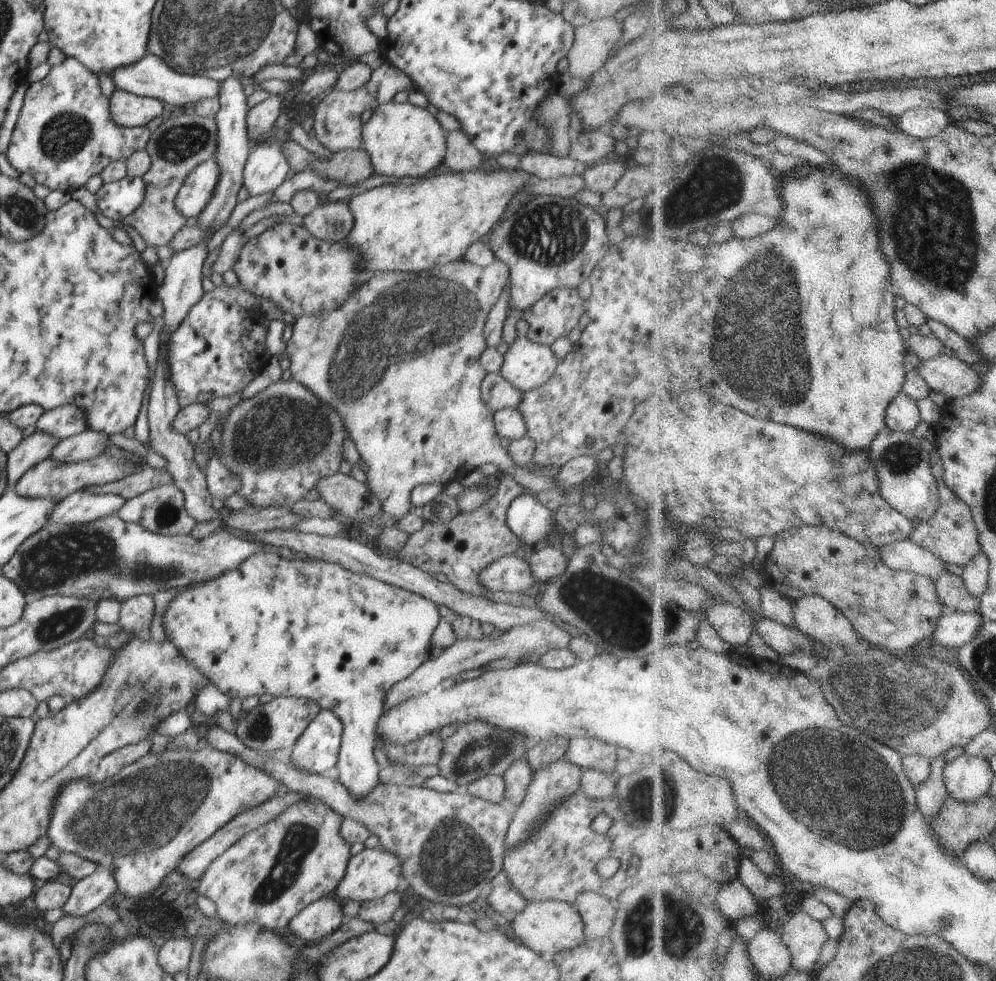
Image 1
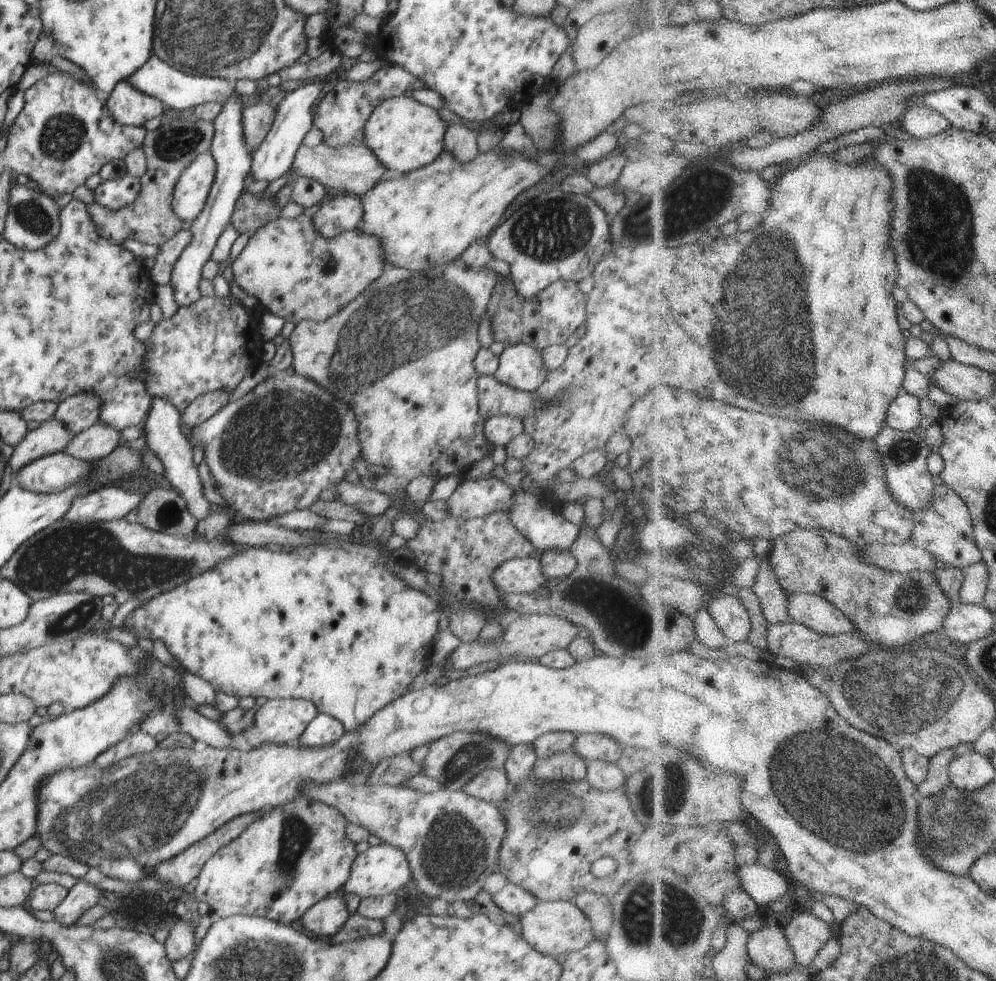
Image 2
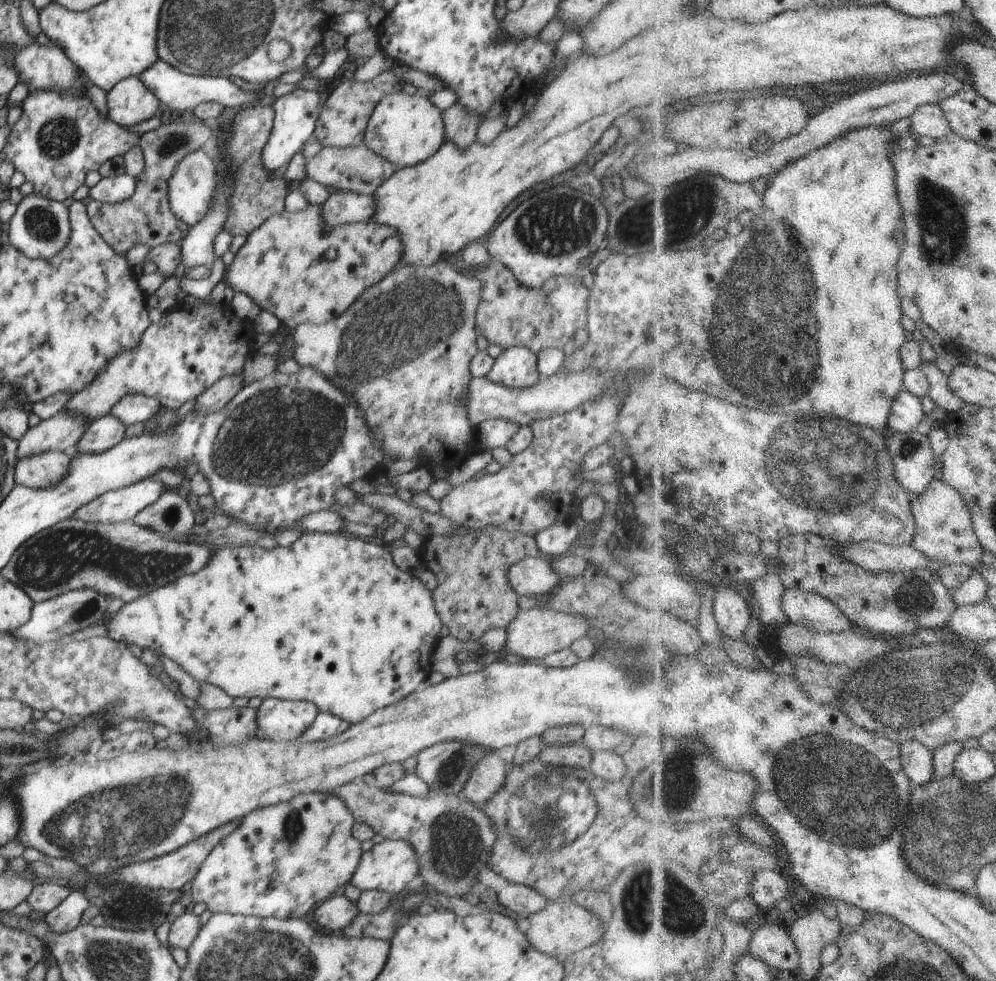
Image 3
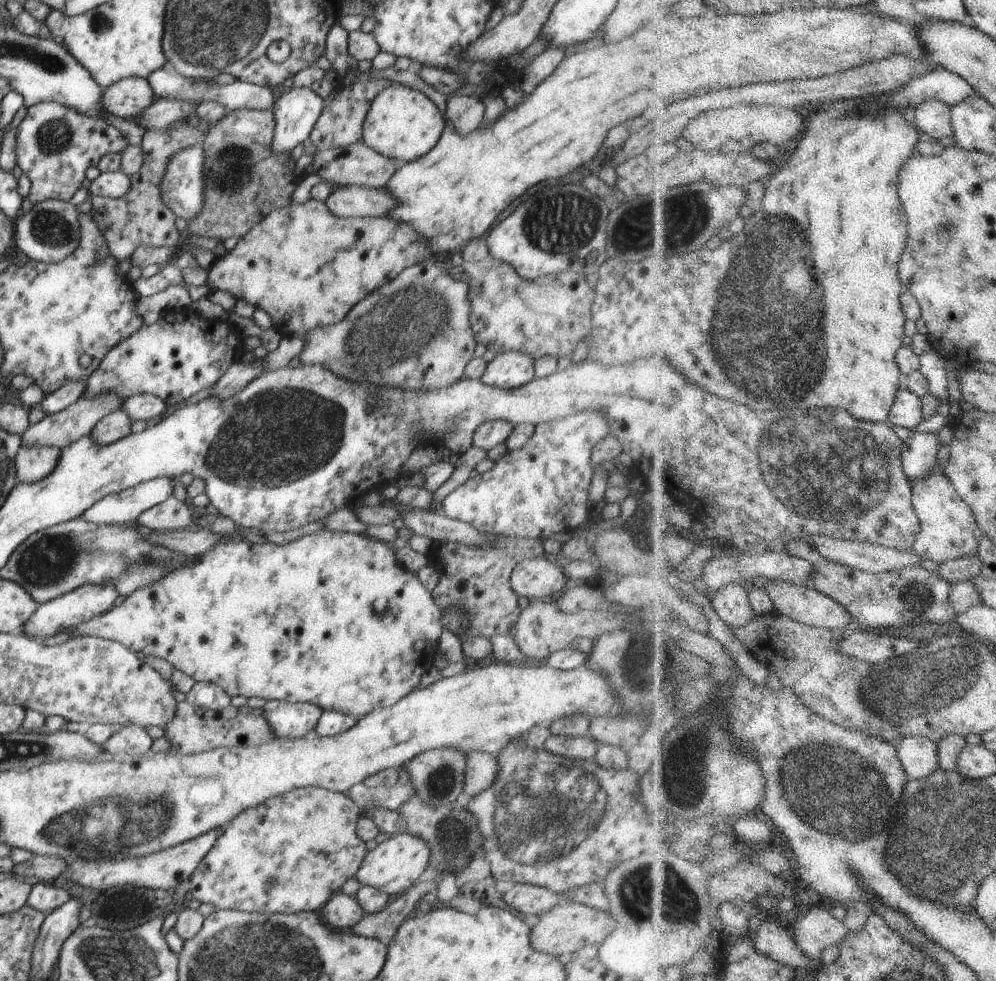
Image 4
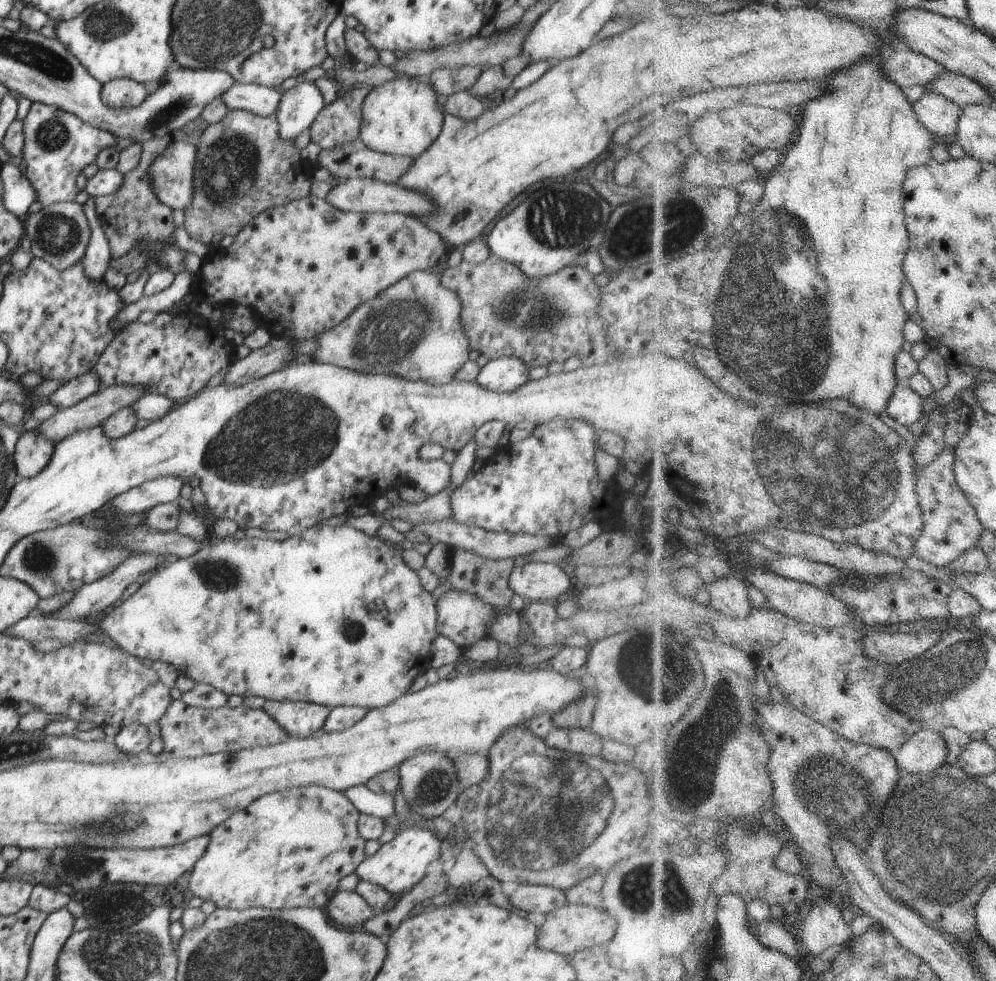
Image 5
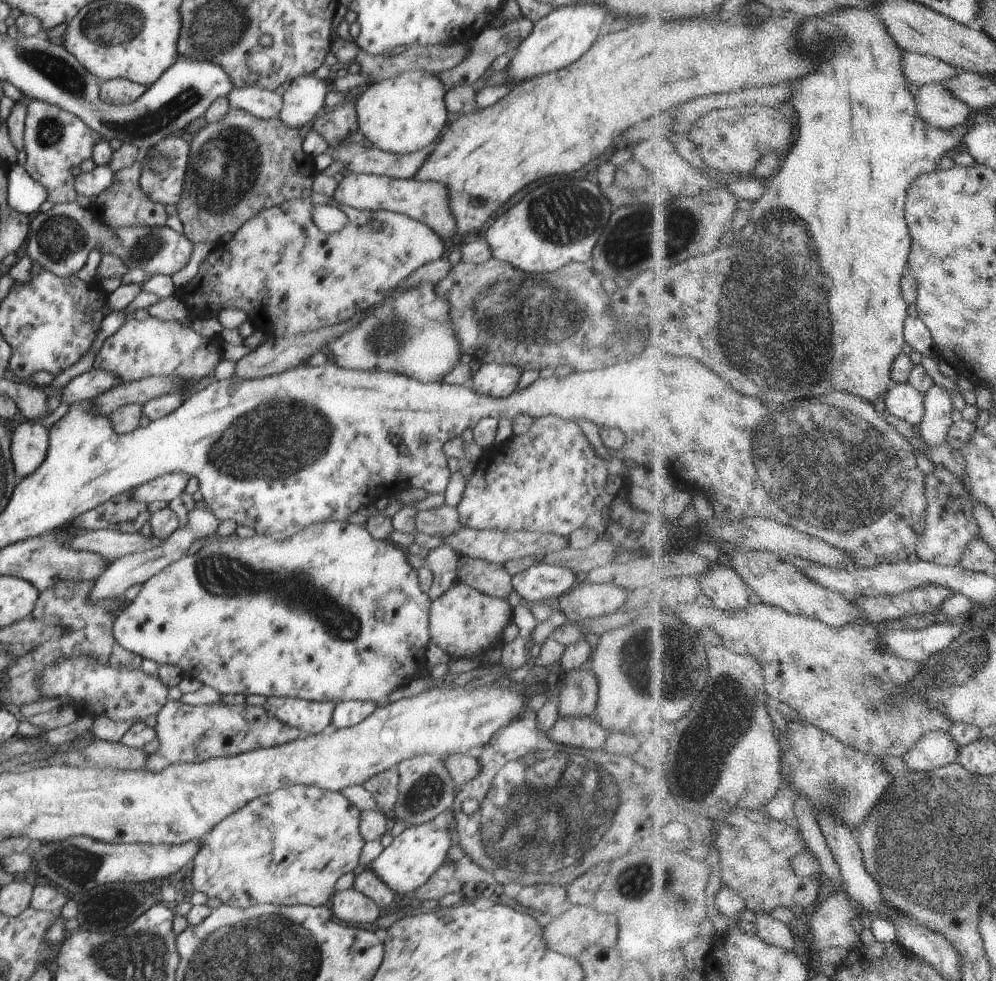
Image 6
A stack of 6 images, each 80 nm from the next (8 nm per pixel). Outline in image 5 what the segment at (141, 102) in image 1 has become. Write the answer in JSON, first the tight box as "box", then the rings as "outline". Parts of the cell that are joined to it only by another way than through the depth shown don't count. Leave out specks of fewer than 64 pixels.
{"box":[101,77,150,108],"outline":[[[128,77],[112,79],[101,85],[101,99],[110,108],[138,106],[150,94],[148,84]]]}

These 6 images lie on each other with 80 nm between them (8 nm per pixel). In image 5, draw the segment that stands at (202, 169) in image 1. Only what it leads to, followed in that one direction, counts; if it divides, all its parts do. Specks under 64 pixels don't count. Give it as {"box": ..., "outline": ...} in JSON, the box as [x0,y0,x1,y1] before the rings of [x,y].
{"box":[149,140,196,210],"outline":[[[172,140],[149,166],[152,192],[172,210],[184,210],[192,202],[196,151],[196,146],[190,140]]]}

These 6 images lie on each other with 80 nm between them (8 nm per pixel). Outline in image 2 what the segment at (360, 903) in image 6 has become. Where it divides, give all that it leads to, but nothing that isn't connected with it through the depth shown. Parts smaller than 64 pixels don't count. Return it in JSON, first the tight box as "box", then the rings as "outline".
{"box":[298,894,350,939],"outline":[[[330,894],[311,906],[298,922],[311,936],[331,939],[348,920],[350,912],[341,894]]]}

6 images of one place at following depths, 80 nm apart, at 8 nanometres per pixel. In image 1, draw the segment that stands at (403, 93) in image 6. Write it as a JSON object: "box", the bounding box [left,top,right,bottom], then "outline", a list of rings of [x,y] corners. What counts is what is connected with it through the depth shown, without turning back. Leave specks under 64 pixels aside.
{"box":[363,97,447,178],"outline":[[[400,97],[374,108],[369,120],[363,124],[364,152],[372,162],[374,175],[396,178],[410,176],[422,178],[443,164],[447,147],[447,131],[442,129],[431,108],[414,106]]]}

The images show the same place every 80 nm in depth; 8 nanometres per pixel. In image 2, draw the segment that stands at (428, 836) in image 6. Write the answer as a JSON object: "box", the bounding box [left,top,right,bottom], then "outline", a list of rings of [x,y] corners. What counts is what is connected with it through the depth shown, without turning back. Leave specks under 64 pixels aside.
{"box":[340,842,413,899],"outline":[[[381,842],[377,846],[370,846],[366,851],[358,853],[352,863],[350,878],[345,882],[340,894],[357,894],[361,899],[381,897],[382,895],[396,893],[402,886],[406,886],[410,880],[413,880],[413,872],[406,853],[401,848]]]}

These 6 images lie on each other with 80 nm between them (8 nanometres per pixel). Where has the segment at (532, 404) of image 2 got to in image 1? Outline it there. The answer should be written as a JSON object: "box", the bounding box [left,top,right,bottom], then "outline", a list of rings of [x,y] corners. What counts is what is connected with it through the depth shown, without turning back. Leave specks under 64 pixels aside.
{"box":[481,373,523,412],"outline":[[[487,373],[481,386],[484,404],[496,412],[502,408],[516,408],[523,392],[514,388],[500,373]]]}

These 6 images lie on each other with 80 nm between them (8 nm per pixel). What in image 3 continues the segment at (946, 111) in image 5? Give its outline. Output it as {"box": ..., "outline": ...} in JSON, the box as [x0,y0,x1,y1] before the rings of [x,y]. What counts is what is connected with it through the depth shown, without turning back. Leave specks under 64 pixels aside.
{"box":[912,103,953,139],"outline":[[[940,103],[922,105],[912,116],[912,132],[943,139],[953,131],[947,112]]]}

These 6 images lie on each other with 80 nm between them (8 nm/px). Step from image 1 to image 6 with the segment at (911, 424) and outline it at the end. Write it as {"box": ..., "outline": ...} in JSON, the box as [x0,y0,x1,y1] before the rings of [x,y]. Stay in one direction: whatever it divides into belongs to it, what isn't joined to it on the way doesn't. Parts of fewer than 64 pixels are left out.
{"box":[886,381,927,428],"outline":[[[910,381],[894,384],[886,398],[890,413],[910,421],[918,428],[927,416],[927,395],[918,390]]]}

